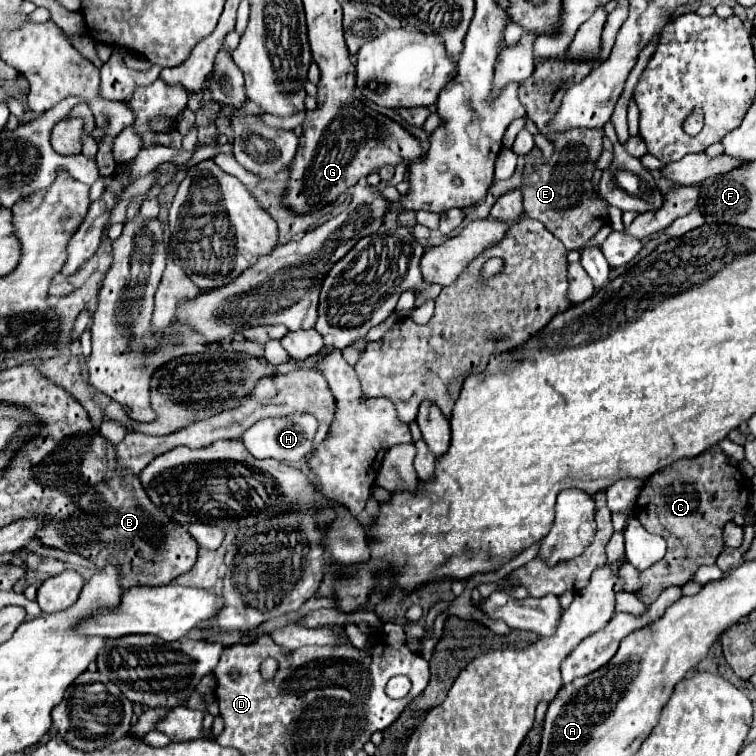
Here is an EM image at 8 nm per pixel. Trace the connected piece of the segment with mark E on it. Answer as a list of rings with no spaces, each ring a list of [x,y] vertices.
[[[575,128],[565,134],[553,136],[555,154],[551,160],[541,160],[535,172],[523,184],[523,208],[529,218],[535,218],[553,232],[567,250],[579,250],[591,236],[609,224],[609,204],[597,194],[593,184],[597,172],[597,160],[603,152],[603,130]]]

